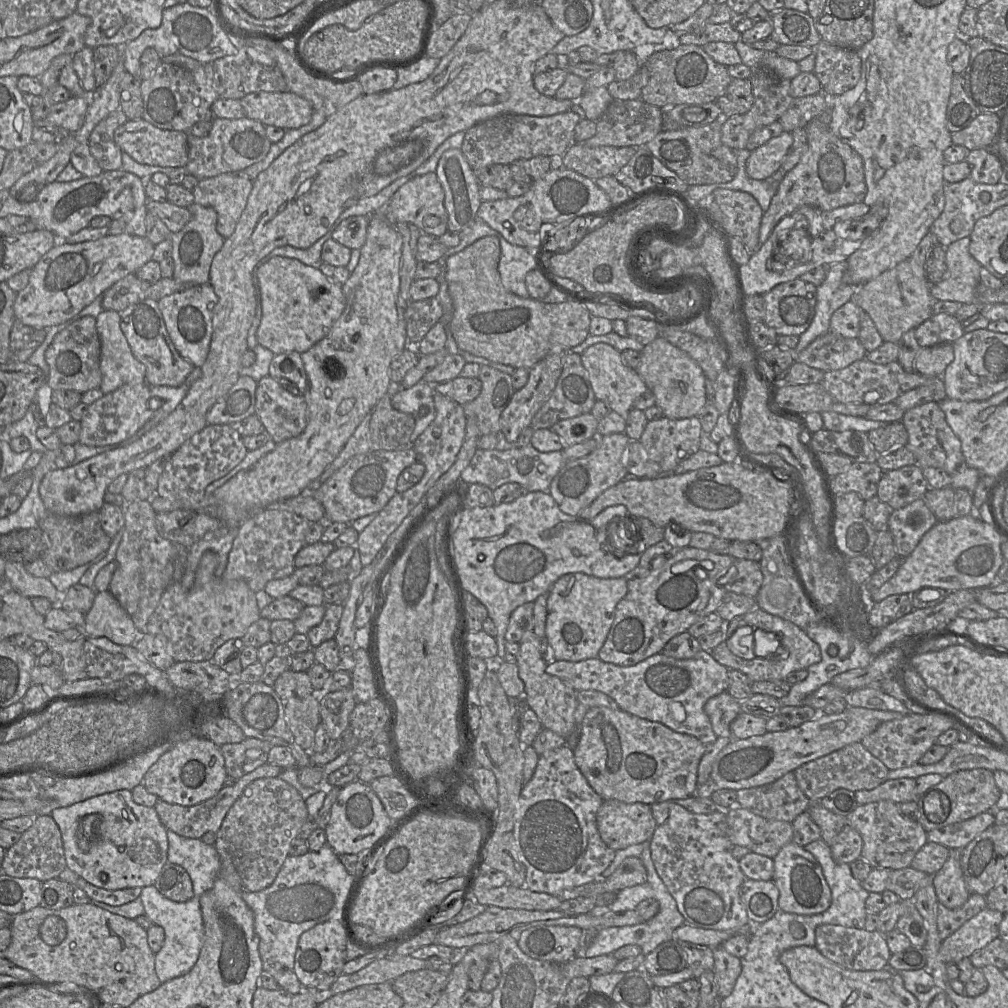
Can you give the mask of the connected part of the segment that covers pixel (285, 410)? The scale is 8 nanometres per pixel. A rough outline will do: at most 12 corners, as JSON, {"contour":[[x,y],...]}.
{"contour":[[270,375],[257,382],[255,414],[277,444],[307,425],[304,396]]}

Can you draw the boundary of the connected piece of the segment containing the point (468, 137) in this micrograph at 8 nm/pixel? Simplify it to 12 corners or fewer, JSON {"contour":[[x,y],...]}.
{"contour":[[501,114],[467,129],[475,172],[563,155],[580,120]]}

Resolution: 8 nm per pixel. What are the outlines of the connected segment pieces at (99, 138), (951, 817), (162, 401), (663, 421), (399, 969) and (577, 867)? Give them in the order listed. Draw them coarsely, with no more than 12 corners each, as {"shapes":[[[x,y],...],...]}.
{"shapes":[[[117,109],[89,136],[90,153],[103,172],[122,168],[114,132],[127,121]],[[991,770],[954,772],[918,798],[929,832],[992,809]],[[194,366],[178,387],[149,385],[153,417],[136,439],[167,417],[200,376]],[[697,416],[648,421],[639,441],[663,472],[700,450]],[[411,955],[376,960],[341,974],[332,995],[359,986],[392,982],[410,971],[450,971],[451,961]],[[568,745],[514,809],[521,888],[559,896],[616,853]]]}

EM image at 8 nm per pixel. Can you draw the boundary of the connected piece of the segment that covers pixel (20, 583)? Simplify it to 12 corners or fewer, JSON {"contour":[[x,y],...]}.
{"contour":[[6,561],[14,590],[53,605],[62,595],[48,578],[29,574],[24,564]]}

